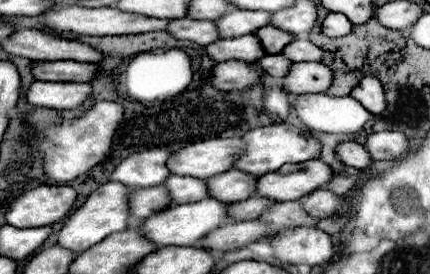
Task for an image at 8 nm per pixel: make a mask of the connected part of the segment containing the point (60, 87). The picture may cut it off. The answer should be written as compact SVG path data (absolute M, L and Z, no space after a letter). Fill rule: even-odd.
M33 81L25 95L35 107L77 109L91 95L91 85L75 81Z

